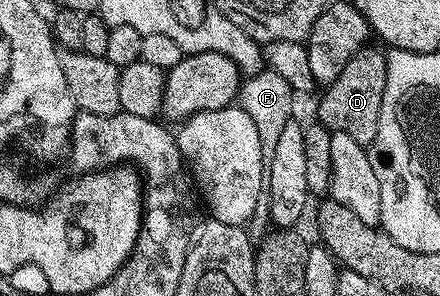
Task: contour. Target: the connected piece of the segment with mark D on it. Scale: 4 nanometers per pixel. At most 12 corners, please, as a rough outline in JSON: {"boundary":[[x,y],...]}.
{"boundary":[[364,47],[318,101],[317,120],[367,147],[380,127],[386,53]]}

